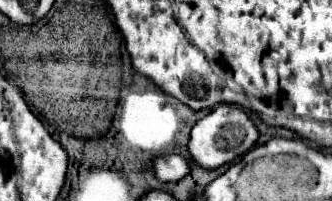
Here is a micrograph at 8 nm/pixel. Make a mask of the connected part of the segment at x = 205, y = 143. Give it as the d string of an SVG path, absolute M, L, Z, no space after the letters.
M219 105L209 115L199 119L197 125L191 129L189 151L197 165L201 165L205 169L217 169L225 163L235 161L237 157L245 155L247 151L251 151L251 147L255 147L257 139L259 139L259 131L243 109L237 109L233 105Z

